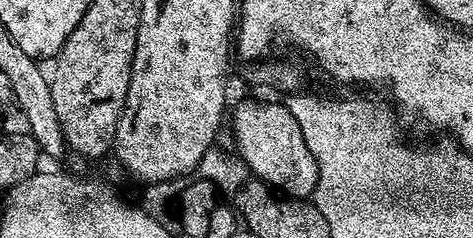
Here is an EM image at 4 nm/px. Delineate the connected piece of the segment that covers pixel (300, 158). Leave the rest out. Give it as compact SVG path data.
M254 99L240 104L234 111L234 139L238 142L236 153L246 163L251 176L261 179L275 192L292 199L306 201L313 196L318 184L316 157L312 157L312 149L308 149L308 141L304 141L304 133L300 133L300 125L296 125L296 117L290 112L289 106L257 103Z

